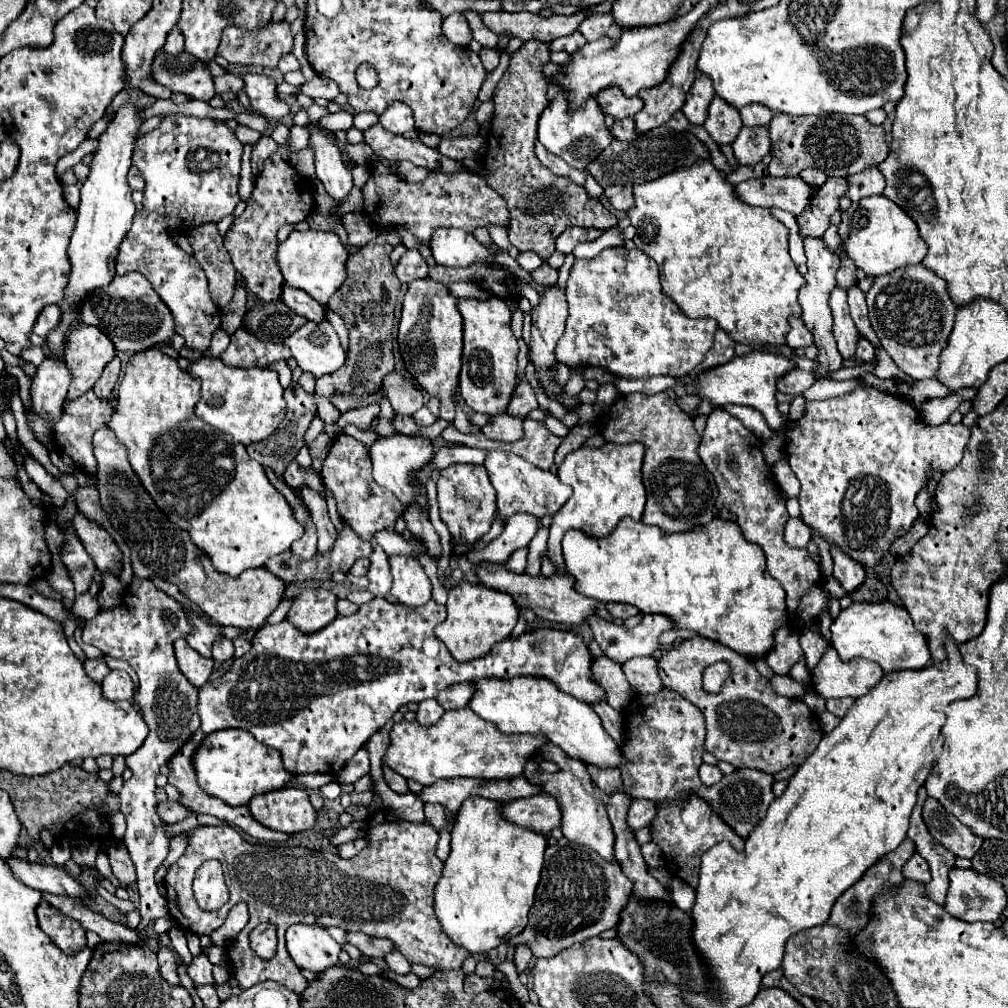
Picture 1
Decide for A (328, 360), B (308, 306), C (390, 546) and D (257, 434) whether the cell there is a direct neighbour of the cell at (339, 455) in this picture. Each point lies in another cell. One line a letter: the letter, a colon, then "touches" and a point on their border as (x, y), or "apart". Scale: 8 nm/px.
A: apart
B: apart
C: touches (379, 530)
D: apart

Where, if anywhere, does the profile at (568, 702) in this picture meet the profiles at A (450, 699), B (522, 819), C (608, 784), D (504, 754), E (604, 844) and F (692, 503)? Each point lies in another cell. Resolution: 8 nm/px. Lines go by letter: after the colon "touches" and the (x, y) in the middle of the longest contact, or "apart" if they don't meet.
A: touches (472, 695)
B: apart
C: touches (601, 767)
D: touches (502, 731)
E: touches (566, 752)
F: apart

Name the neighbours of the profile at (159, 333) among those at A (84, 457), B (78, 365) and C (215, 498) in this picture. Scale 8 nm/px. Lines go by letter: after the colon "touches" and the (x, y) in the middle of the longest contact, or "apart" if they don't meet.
A: apart
B: touches (102, 332)
C: touches (143, 350)

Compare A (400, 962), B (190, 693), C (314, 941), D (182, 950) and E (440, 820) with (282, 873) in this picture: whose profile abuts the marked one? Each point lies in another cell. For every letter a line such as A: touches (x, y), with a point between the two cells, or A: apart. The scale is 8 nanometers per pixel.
A: touches (403, 955)
B: touches (167, 906)
C: touches (303, 923)
D: touches (181, 927)
E: touches (431, 826)

